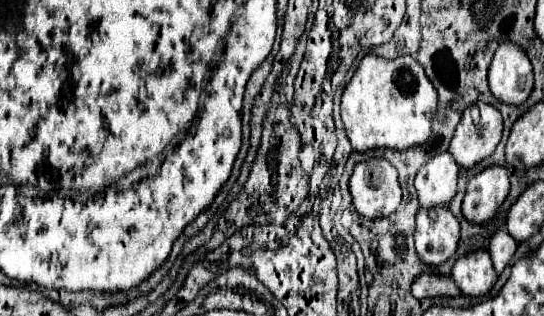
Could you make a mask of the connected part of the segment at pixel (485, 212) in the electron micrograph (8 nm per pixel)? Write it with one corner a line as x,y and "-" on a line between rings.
489,165
469,179
463,197
463,215
471,223
487,223
509,193
509,171
505,165

